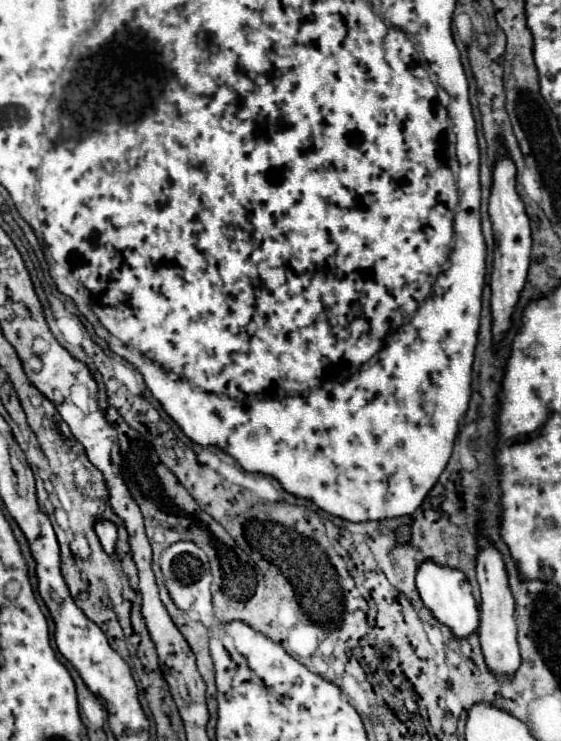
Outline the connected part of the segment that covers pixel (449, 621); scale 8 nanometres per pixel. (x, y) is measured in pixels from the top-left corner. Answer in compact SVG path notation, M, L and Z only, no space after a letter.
M428 560L418 570L416 588L420 592L420 598L422 598L424 606L432 612L432 616L440 624L448 626L456 638L468 638L470 634L474 634L478 630L480 612L476 608L476 600L472 596L472 590L470 590L470 584L468 584L464 572L452 570L452 568L440 568L438 564L432 564Z

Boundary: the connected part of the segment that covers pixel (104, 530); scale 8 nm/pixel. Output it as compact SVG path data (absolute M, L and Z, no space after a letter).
M98 520L96 522L96 534L98 534L104 550L108 554L112 554L116 550L116 526L108 520Z

